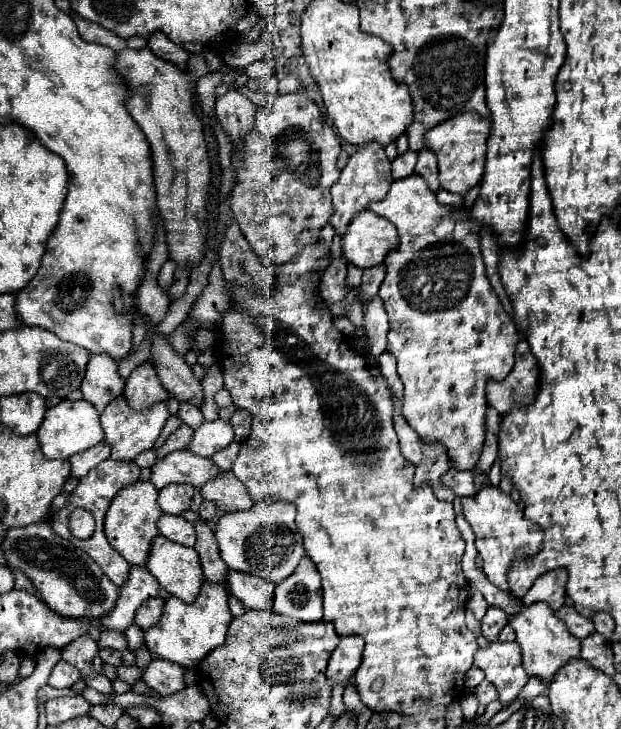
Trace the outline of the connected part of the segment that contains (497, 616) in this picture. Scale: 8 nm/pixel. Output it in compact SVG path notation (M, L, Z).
M490 606L486 610L484 620L482 620L482 636L486 636L488 640L494 642L498 630L502 630L506 626L506 622L508 622L508 618L506 618L504 610L502 608L496 608L496 606Z

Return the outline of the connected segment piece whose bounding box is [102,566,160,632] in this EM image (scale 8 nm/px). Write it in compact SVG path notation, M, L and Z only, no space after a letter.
M130 566L128 582L118 588L116 606L110 612L110 618L102 618L102 626L108 630L124 632L134 624L136 610L148 600L156 598L160 584L144 566Z

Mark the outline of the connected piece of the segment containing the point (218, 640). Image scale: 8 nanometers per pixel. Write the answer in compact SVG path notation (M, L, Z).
M204 580L198 598L192 604L186 604L174 596L166 600L160 622L152 630L146 630L146 646L158 658L176 662L186 668L196 668L210 650L224 644L230 620L232 614L228 608L228 592L224 586L212 586L212 582Z

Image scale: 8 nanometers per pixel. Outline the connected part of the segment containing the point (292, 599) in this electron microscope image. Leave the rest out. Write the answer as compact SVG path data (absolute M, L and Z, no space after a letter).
M304 556L298 568L274 590L274 610L298 622L322 620L322 588L314 562Z

